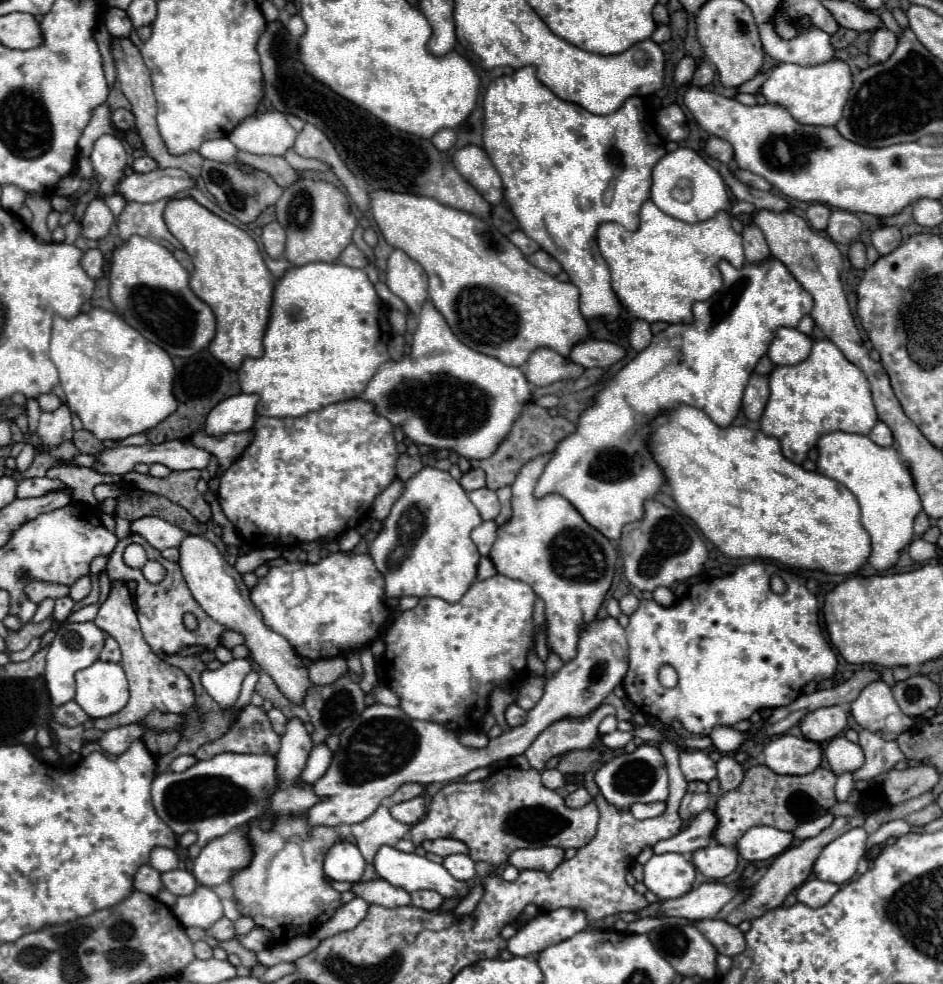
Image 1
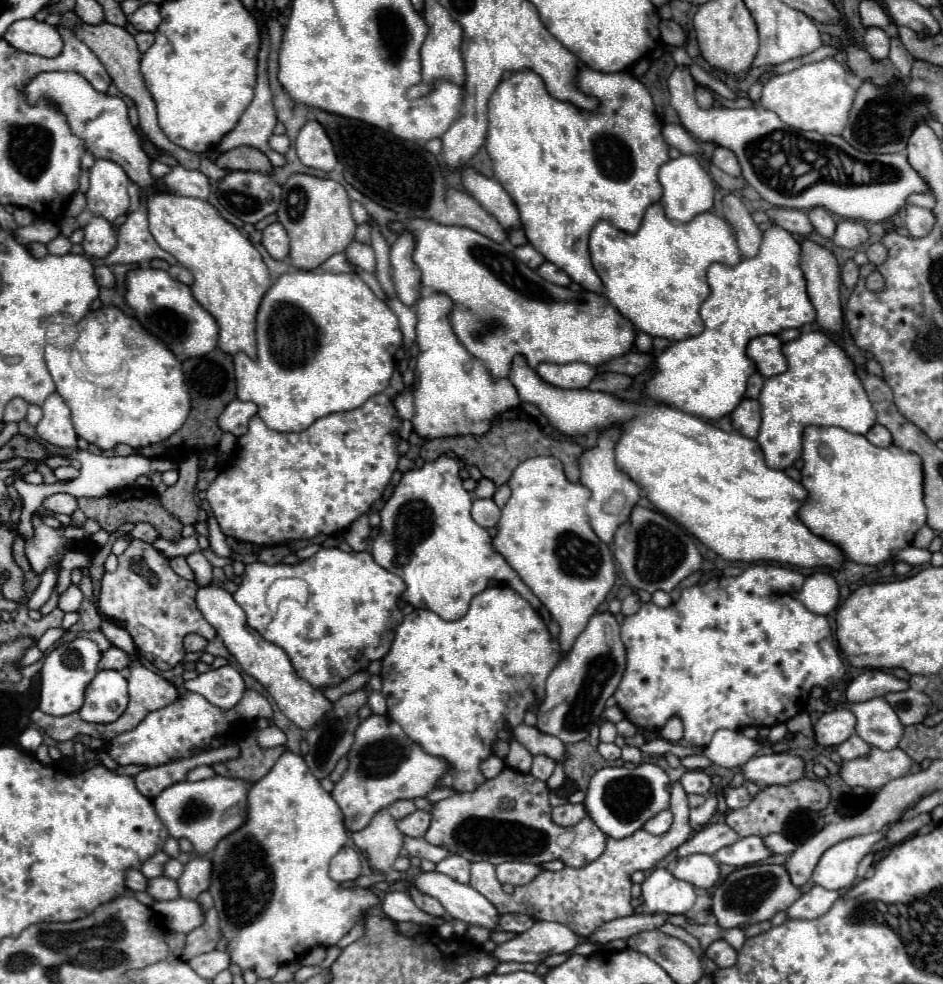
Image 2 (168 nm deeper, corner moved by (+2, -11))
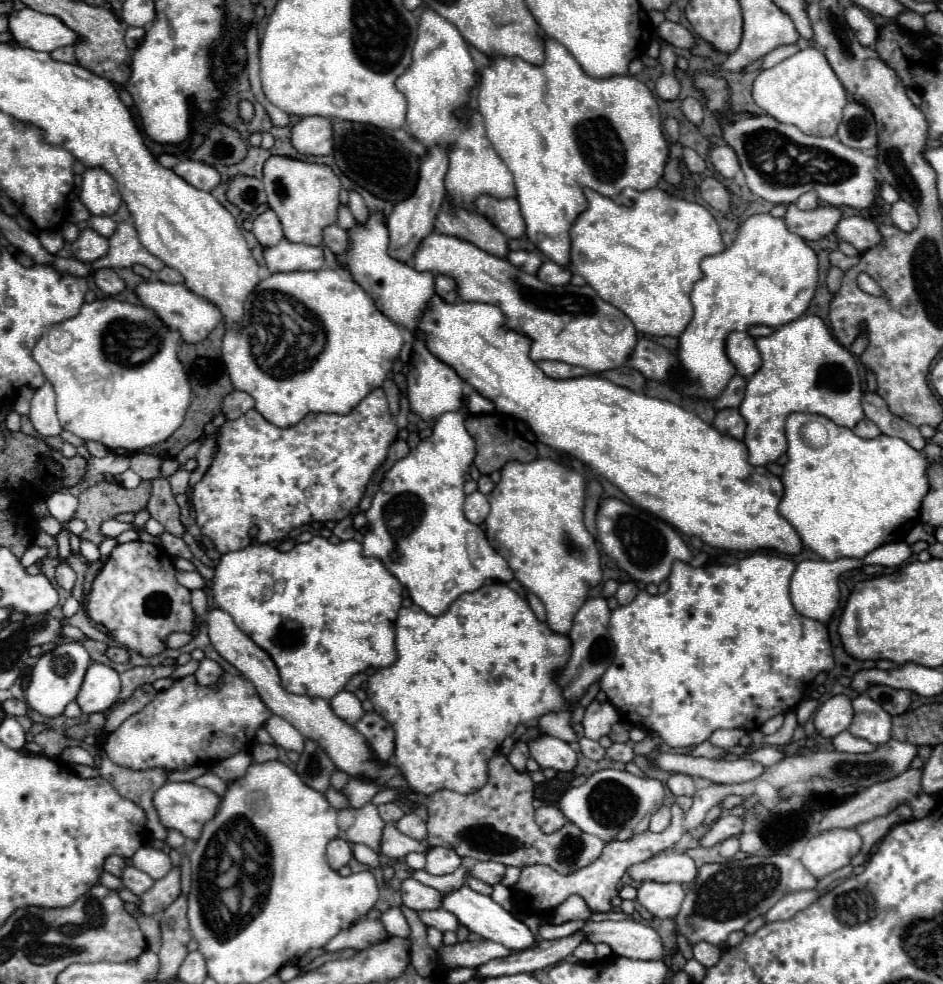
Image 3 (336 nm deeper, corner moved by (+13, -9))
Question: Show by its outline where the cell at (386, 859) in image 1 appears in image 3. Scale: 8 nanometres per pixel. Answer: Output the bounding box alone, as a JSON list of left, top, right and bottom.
[442,886,536,950]

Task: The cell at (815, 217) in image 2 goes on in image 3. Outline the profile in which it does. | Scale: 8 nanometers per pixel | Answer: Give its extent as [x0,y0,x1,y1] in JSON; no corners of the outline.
[794,192,818,210]

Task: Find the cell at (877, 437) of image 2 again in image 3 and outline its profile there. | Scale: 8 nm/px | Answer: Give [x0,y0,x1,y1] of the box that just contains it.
[852,418,880,438]

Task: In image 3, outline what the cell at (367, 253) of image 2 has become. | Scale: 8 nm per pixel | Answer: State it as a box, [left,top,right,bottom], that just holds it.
[324,224,348,254]

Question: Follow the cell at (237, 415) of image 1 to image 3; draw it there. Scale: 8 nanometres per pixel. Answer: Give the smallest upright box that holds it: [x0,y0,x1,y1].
[222,390,254,418]

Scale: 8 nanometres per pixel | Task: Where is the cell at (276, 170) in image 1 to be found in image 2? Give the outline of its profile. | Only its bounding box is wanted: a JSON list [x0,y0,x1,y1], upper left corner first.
[215,146,273,174]

